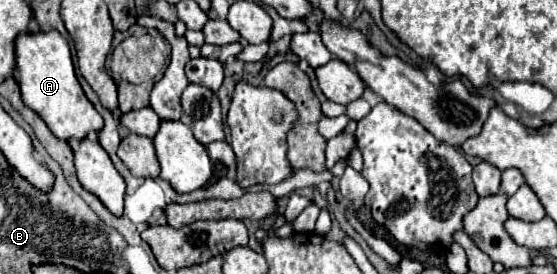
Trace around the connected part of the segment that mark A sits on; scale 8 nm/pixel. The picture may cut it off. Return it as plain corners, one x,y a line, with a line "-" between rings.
28,33
16,39
16,67
18,85
24,103
36,111
48,129
62,141
82,141
90,131
102,129
102,115
86,99
72,65
72,53
68,41
58,33

